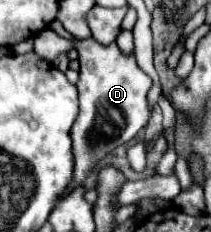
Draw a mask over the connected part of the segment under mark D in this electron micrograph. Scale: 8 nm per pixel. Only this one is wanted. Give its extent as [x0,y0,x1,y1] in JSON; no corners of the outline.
[50,21,152,187]

